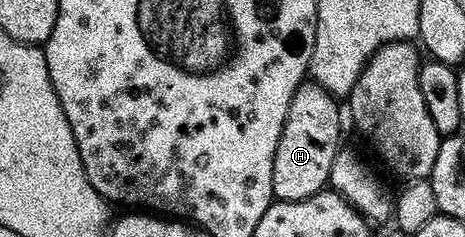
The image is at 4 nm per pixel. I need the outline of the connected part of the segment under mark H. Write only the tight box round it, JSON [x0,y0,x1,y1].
[272,82,342,200]

